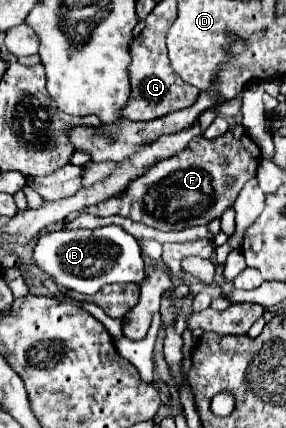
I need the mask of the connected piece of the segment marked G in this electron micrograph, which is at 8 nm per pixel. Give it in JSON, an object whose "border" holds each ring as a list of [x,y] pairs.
{"border":[[[143,37],[139,41],[133,41],[131,45],[131,101],[127,109],[123,109],[123,117],[129,121],[151,121],[159,119],[167,113],[191,107],[197,97],[199,89],[193,85],[185,83],[181,77],[175,75],[175,71],[169,67],[169,57],[165,53],[165,37],[163,37],[163,47],[161,43],[151,43]]]}

